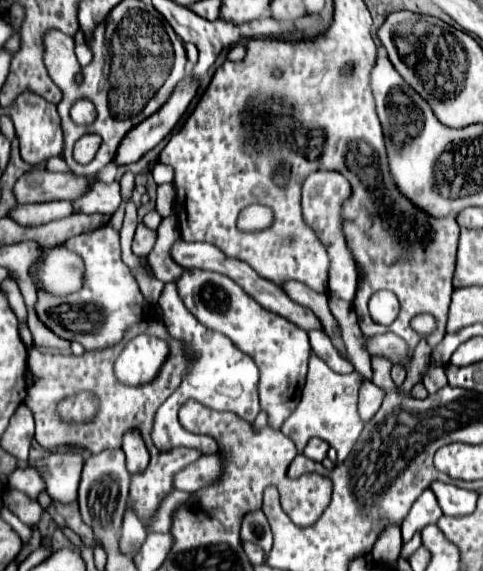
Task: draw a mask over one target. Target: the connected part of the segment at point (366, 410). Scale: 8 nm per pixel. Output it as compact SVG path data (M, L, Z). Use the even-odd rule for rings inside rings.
M365 382L359 390L359 404L357 404L357 410L359 410L359 418L363 422L369 422L371 416L379 410L381 406L381 400L383 400L383 390L375 388L371 382Z

